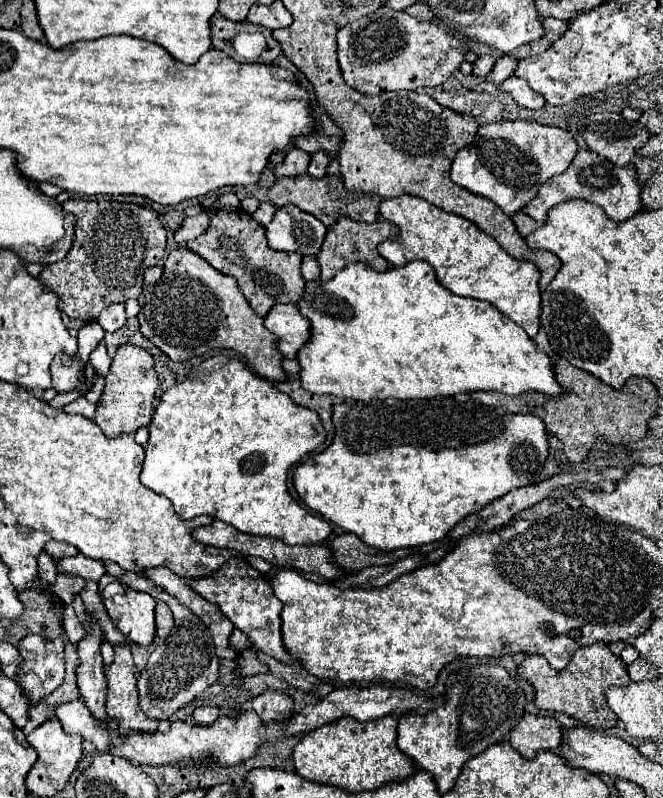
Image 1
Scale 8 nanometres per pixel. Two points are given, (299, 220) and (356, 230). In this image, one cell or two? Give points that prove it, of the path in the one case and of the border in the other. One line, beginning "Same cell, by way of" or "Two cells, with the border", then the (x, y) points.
Two cells, with the border (316, 256), (319, 254), (319, 251), (323, 246), (328, 228)

